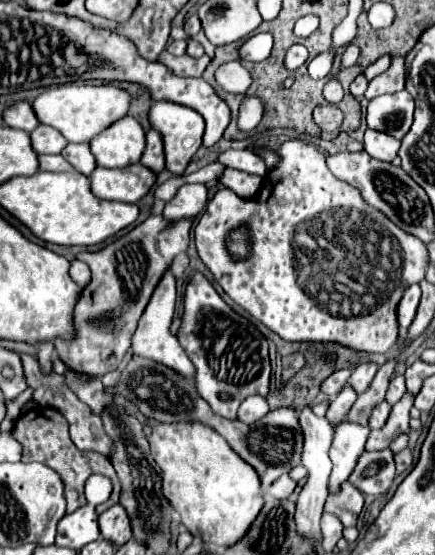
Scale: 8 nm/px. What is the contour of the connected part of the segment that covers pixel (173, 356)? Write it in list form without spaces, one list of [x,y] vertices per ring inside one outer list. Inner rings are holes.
[[[167,271],[163,275],[163,279],[159,281],[157,289],[153,291],[153,297],[151,297],[135,333],[133,333],[131,351],[133,351],[133,355],[139,355],[143,359],[151,359],[155,363],[161,363],[161,365],[177,371],[185,379],[195,381],[195,365],[189,361],[189,357],[183,351],[183,347],[179,345],[179,341],[169,333],[169,325],[173,321],[173,315],[175,315],[175,277],[171,275],[171,271]]]

